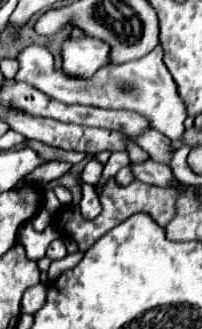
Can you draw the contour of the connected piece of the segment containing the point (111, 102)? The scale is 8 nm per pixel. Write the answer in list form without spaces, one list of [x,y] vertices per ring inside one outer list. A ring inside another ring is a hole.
[[[28,45],[16,55],[16,61],[18,61],[18,73],[16,73],[18,81],[28,81],[30,85],[38,87],[46,95],[50,95],[62,103],[68,103],[68,105],[82,103],[82,105],[96,105],[96,107],[106,107],[106,109],[138,111],[150,119],[152,129],[164,133],[170,139],[174,137],[172,141],[180,141],[184,135],[186,109],[176,93],[176,85],[172,83],[172,77],[168,73],[166,65],[162,63],[160,45],[156,49],[152,49],[152,53],[140,57],[136,61],[128,61],[122,65],[108,65],[108,67],[100,69],[88,81],[66,77],[62,71],[52,69],[52,55],[46,47]]]

